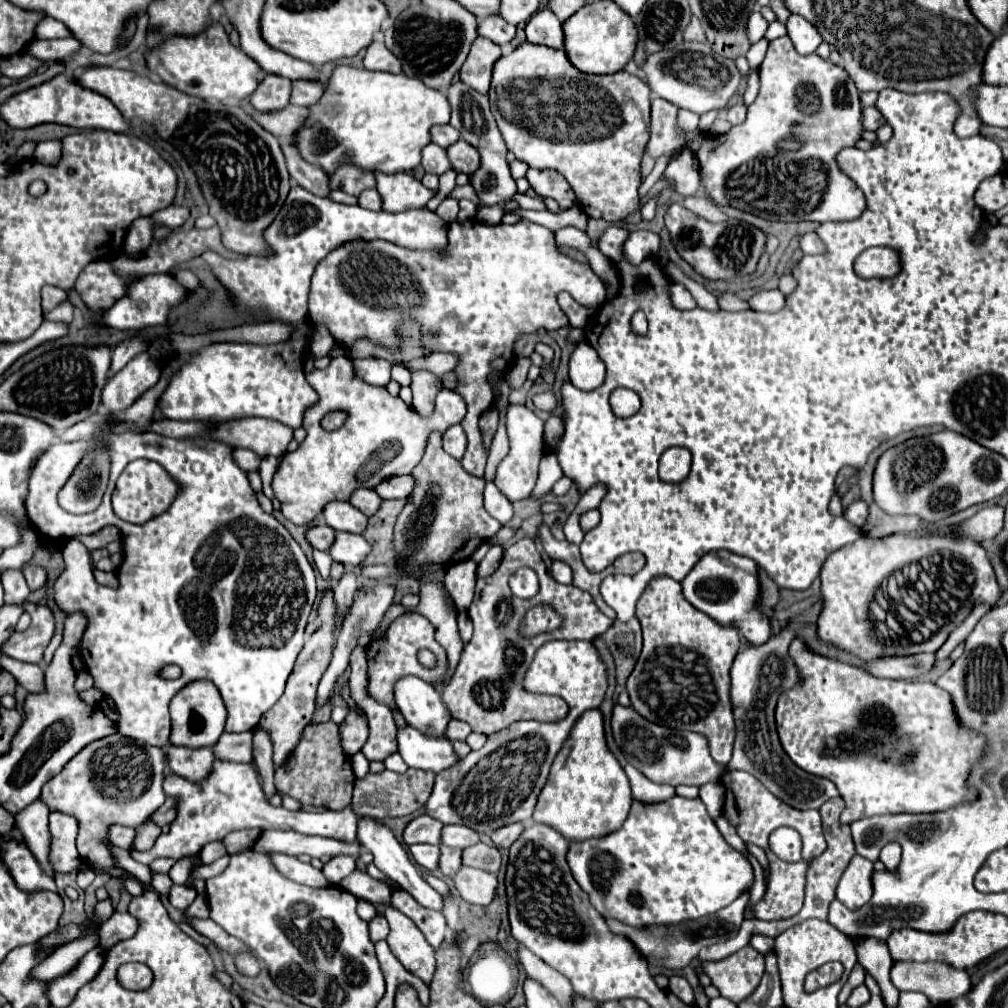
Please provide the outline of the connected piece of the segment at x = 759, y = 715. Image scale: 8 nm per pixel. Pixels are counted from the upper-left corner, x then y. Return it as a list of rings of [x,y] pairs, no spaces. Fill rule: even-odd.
[[[821,601],[813,609],[809,609],[805,615],[795,617],[787,631],[781,631],[779,635],[769,639],[765,645],[739,651],[731,667],[731,705],[733,705],[737,737],[735,737],[733,757],[727,769],[741,769],[755,775],[777,799],[781,799],[783,803],[799,811],[811,809],[811,801],[815,801],[815,795],[821,795],[821,791],[835,789],[835,785],[829,779],[821,779],[821,789],[819,789],[819,777],[799,769],[787,757],[777,737],[773,713],[775,713],[779,693],[787,691],[799,679],[797,669],[791,663],[791,657],[787,655],[787,647],[793,641],[795,631],[801,627],[801,623],[815,625],[819,611],[821,611]]]

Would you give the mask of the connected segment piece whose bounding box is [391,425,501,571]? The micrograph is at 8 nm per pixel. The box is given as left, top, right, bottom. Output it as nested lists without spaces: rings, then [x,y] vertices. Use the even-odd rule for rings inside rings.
[[[453,425],[443,433],[443,447],[441,433],[433,431],[429,435],[425,455],[411,473],[415,487],[399,513],[393,531],[395,561],[391,563],[405,567],[405,571],[417,571],[421,565],[449,567],[451,563],[465,561],[481,543],[501,529],[499,521],[493,519],[483,507],[485,481],[465,473],[457,461],[463,457],[465,447],[467,439],[461,425]]]

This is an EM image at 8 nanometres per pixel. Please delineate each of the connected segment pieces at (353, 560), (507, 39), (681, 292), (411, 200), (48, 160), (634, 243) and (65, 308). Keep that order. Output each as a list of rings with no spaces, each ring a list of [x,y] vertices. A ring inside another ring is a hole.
[[[335,533],[335,541],[329,547],[329,555],[333,561],[343,563],[343,565],[353,565],[357,567],[369,553],[369,543],[361,535],[353,533]]]
[[[491,15],[491,17],[485,17],[479,25],[477,25],[477,33],[485,39],[491,39],[493,43],[497,45],[507,45],[511,43],[511,39],[515,37],[515,27],[501,21],[501,17],[497,15]]]
[[[673,283],[673,289],[671,289],[671,301],[677,309],[693,309],[697,303],[695,299],[691,297],[691,293],[683,287],[683,285],[677,285]]]
[[[377,173],[377,191],[383,201],[383,211],[387,213],[399,213],[399,211],[411,211],[421,209],[427,205],[431,197],[437,195],[437,191],[427,189],[421,181],[417,181],[409,173]]]
[[[58,140],[39,142],[33,159],[43,165],[57,165],[61,161],[61,147],[61,142]]]
[[[645,229],[633,231],[629,235],[629,241],[625,241],[625,255],[635,265],[639,265],[649,255],[657,255],[657,251],[659,251],[659,235],[653,231]]]
[[[71,301],[59,303],[59,305],[57,305],[53,311],[49,311],[45,317],[47,317],[47,319],[53,319],[53,321],[71,323],[71,321],[73,321],[73,305],[71,305]]]

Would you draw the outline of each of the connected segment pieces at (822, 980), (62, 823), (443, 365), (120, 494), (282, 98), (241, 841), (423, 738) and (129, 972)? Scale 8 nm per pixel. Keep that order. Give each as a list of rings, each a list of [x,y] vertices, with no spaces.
[[[825,963],[825,965],[821,965],[819,969],[815,969],[809,975],[809,979],[805,983],[805,989],[807,991],[815,991],[819,987],[827,987],[827,985],[839,981],[841,973],[843,973],[843,965],[841,963]]]
[[[53,811],[49,815],[49,831],[51,831],[51,865],[53,871],[69,873],[73,869],[79,869],[83,863],[79,859],[75,839],[77,839],[77,819],[73,815]]]
[[[433,353],[433,355],[425,355],[417,361],[411,361],[411,369],[423,369],[433,373],[435,377],[441,377],[443,373],[451,371],[457,365],[457,357],[451,353]]]
[[[137,459],[125,467],[125,471],[117,479],[117,487],[113,491],[113,509],[115,513],[131,523],[145,523],[151,517],[163,513],[173,497],[177,495],[177,483],[165,473],[161,465],[147,459]]]
[[[267,73],[265,79],[259,83],[257,91],[249,99],[257,111],[277,111],[289,103],[289,93],[291,81],[287,81],[281,75]]]
[[[241,829],[241,831],[233,831],[227,837],[223,837],[223,845],[227,849],[229,855],[235,855],[239,851],[245,851],[249,847],[253,847],[253,841],[261,835],[261,829]]]
[[[411,725],[397,729],[397,745],[409,767],[439,773],[457,763],[451,741],[445,737],[429,737]]]
[[[125,963],[119,971],[117,971],[117,979],[125,989],[147,989],[153,981],[153,975],[149,973],[149,969],[141,963]]]

